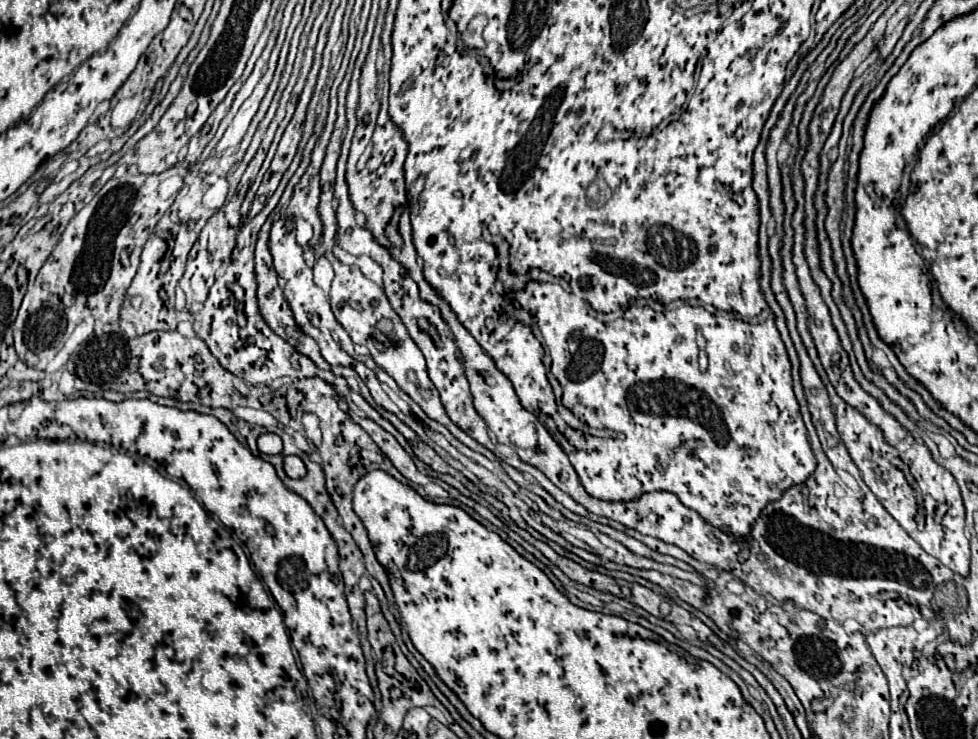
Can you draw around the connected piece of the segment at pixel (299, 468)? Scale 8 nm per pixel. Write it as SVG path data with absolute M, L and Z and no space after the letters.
M286 455L284 457L284 471L290 479L302 479L306 475L306 465L298 455Z

